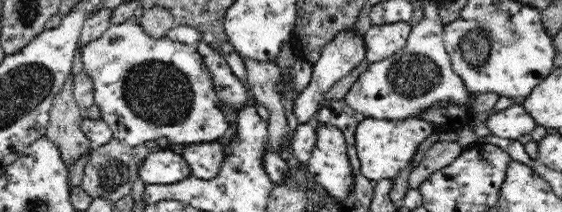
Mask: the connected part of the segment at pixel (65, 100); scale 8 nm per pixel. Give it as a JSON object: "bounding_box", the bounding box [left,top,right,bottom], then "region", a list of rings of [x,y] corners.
{"bounding_box":[46,73,95,166],"region":[[[70,73],[54,98],[49,124],[46,126],[46,137],[59,149],[62,161],[68,166],[95,148],[81,130],[83,116],[73,94],[73,79]]]}

